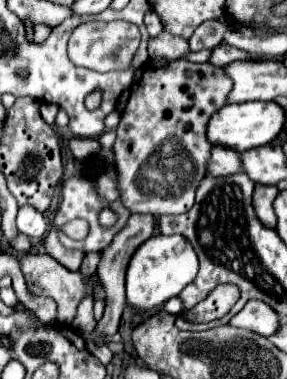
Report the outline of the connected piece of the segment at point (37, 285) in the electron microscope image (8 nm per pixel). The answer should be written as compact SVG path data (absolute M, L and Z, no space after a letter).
M26 253L20 259L20 265L22 265L22 271L24 271L26 285L28 285L30 293L52 297L58 303L58 323L64 323L64 325L70 325L72 323L74 313L76 313L76 307L82 301L84 293L90 293L94 289L94 285L98 283L96 275L92 275L90 279L84 279L80 275L80 271L74 271L74 273L68 271L64 265L60 265L56 259L52 259L46 253Z

